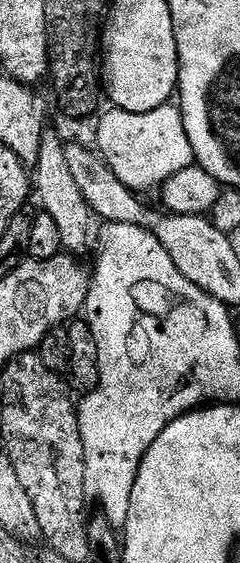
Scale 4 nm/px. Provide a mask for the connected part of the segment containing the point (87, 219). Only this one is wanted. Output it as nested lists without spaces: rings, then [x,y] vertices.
[[[51,131],[44,132],[40,143],[39,158],[33,166],[33,193],[41,204],[42,212],[47,213],[57,222],[61,231],[61,243],[64,250],[71,255],[79,252],[93,241],[91,221],[93,214],[89,203],[85,203],[85,195],[81,195],[81,187],[77,187],[77,179],[73,179],[73,170],[65,160],[65,141]]]

